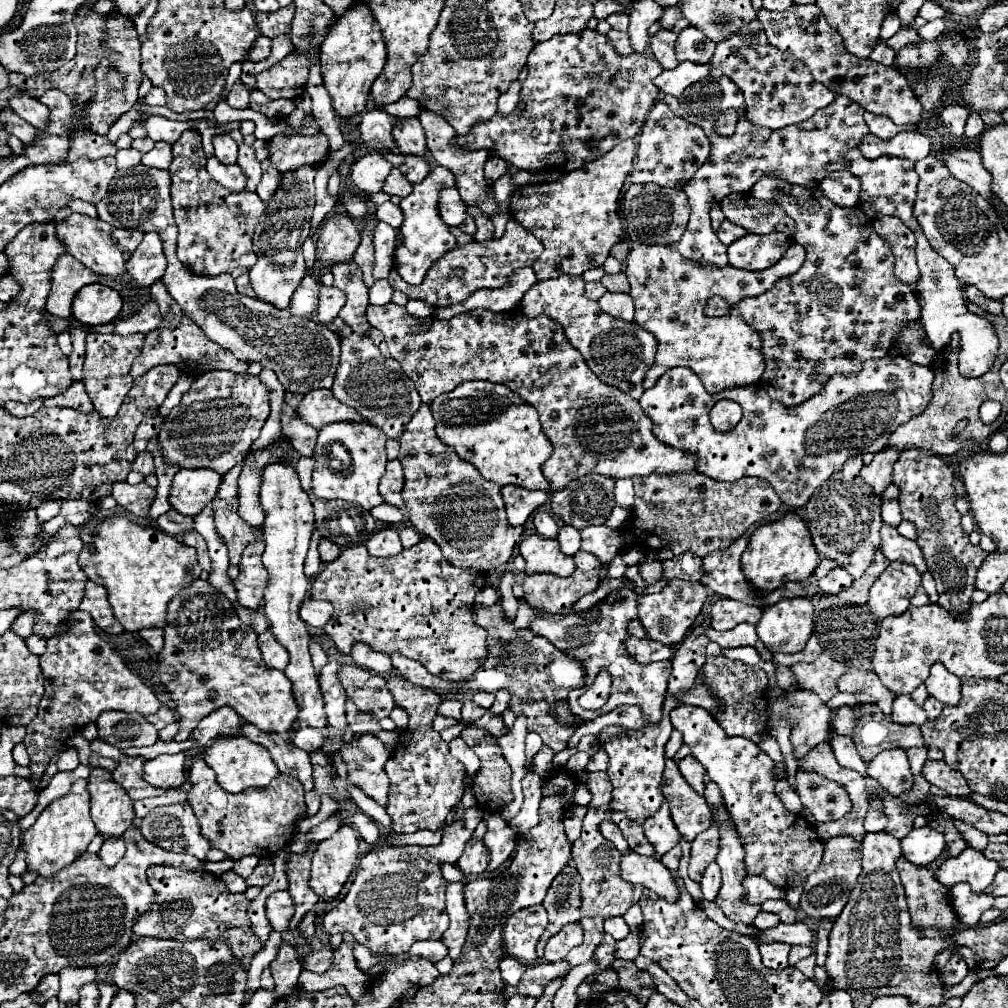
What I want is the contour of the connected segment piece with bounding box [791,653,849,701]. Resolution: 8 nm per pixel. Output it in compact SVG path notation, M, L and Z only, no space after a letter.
M821 653L815 663L797 663L791 667L799 687L815 691L823 701L839 693L837 679L849 669L845 663L835 661L831 655Z

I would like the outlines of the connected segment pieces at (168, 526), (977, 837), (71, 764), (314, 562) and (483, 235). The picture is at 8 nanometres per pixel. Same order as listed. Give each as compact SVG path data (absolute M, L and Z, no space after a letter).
M167 511L165 515L161 515L157 519L157 523L159 523L161 531L171 533L171 535L181 535L181 533L193 529L193 517L179 515L177 511Z
M952 819L953 824L962 833L968 845L971 845L978 851L984 851L989 843L989 837L986 833L978 831L974 827L967 825L959 819Z
M69 747L65 753L61 753L61 757L57 761L59 771L73 771L77 765L79 765L79 753L73 747Z
M315 531L313 533L313 539L311 539L311 547L309 547L309 553L307 553L307 561L305 561L305 573L307 577L315 577L321 569L321 559L319 559L319 551L317 551L317 543L319 543L319 533Z
M477 215L475 223L477 223L477 231L475 231L473 239L479 243L491 241L493 239L493 221L487 215Z

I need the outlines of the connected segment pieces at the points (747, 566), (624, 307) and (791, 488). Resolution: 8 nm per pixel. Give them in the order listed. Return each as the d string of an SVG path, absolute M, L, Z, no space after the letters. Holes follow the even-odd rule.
M787 513L779 521L765 523L751 533L749 545L741 557L741 569L755 593L769 595L787 581L805 581L815 571L819 561L821 559L813 549L811 533L805 521L795 513Z
M605 293L599 299L599 305L611 317L633 321L633 299L629 297L629 293Z
M891 353L881 359L865 361L859 373L833 375L823 385L821 393L813 395L801 405L785 407L777 401L771 401L771 397L761 387L737 387L711 395L705 391L699 377L693 377L691 369L677 367L669 369L651 389L647 389L639 403L647 417L653 421L653 435L657 435L659 441L669 447L677 447L685 453L697 453L699 459L695 469L699 473L715 481L737 481L745 475L761 477L771 483L771 487L785 505L803 507L813 495L813 491L823 485L823 481L827 481L835 471L841 471L843 463L849 457L863 453L879 453L881 449L885 449L887 437L899 425L907 423L911 417L919 415L927 407L929 399L933 397L933 380L934 373L929 366L911 363L909 359ZM721 399L731 399L743 407L743 419L733 427L733 431L727 433L715 431L709 423L709 411Z

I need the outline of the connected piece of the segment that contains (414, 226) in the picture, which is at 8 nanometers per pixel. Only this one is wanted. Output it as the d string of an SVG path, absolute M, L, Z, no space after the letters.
M435 167L425 181L413 185L413 193L405 199L401 199L401 211L403 211L403 225L399 227L399 237L401 237L401 245L397 245L395 249L395 269L397 273L403 277L403 281L411 283L411 285L419 285L429 267L441 259L447 251L451 251L457 241L451 235L449 227L441 221L439 211L437 211L437 203L439 203L439 191L445 185L455 185L455 177L449 169L445 167Z

